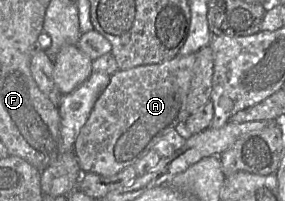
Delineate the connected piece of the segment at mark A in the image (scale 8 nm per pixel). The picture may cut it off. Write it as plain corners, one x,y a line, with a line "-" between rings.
196,54
180,56
150,65
141,65
127,70
118,70
97,99
85,125
74,144
74,153
84,172
113,176
124,168
134,165
145,156
157,141
169,131
181,128
187,118
187,97
193,78

